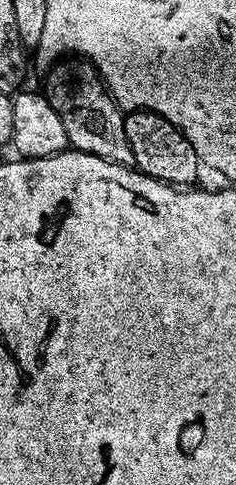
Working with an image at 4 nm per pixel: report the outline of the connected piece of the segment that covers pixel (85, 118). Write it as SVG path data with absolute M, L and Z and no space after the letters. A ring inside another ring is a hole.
M63 59L50 66L47 73L45 95L53 103L53 111L65 127L67 144L72 150L97 155L109 163L134 166L129 139L125 139L124 110L115 104L95 66L87 59Z

